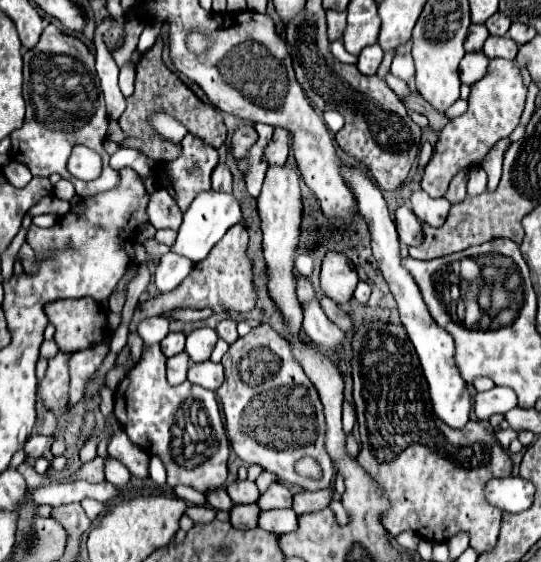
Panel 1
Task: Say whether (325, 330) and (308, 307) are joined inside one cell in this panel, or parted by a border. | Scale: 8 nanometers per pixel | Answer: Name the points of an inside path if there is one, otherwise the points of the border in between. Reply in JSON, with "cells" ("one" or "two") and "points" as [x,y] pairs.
{"cells":"one","points":[[320,318]]}

